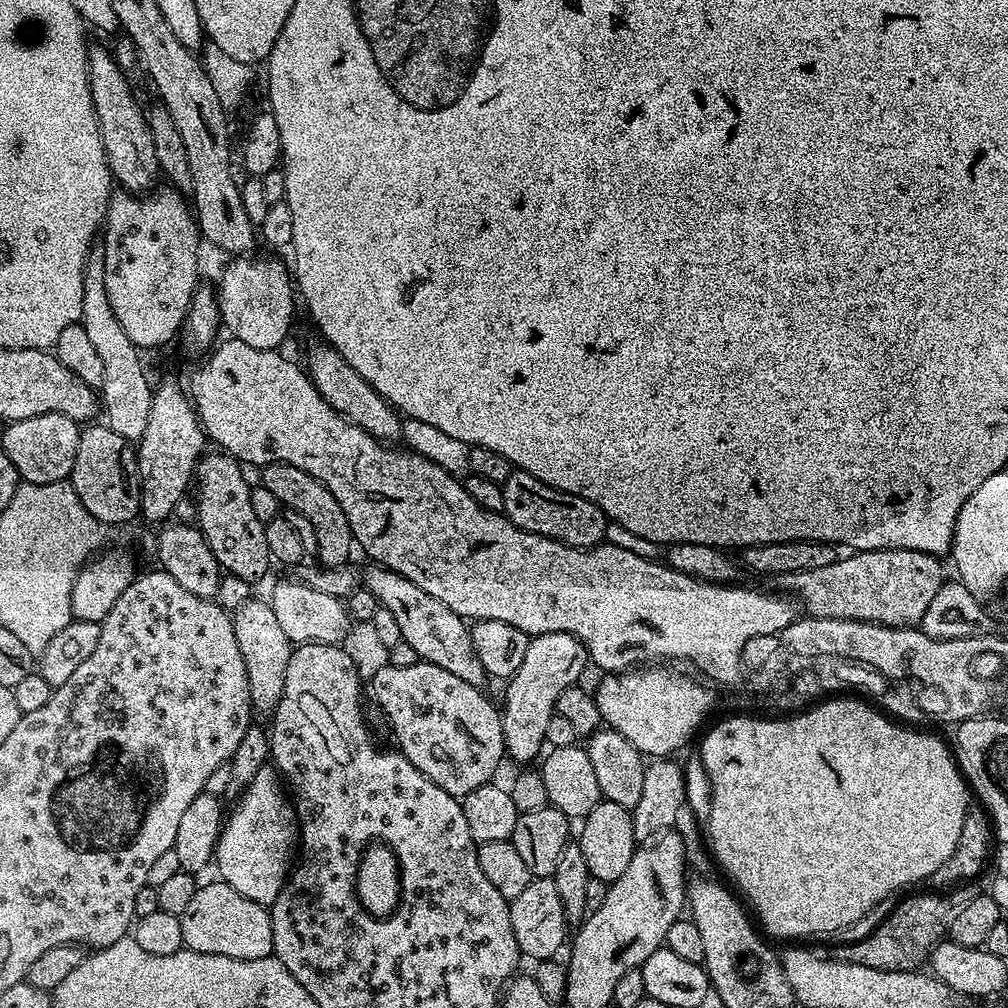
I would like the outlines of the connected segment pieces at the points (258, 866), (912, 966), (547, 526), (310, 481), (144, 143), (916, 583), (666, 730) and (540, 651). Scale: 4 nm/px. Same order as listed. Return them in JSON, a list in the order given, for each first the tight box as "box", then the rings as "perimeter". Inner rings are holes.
[{"box":[214,766,298,906],"perimeter":[[[265,766],[258,770],[253,780],[246,786],[238,800],[236,809],[227,813],[224,828],[216,843],[214,868],[220,871],[219,879],[230,885],[242,898],[250,898],[250,902],[258,902],[271,906],[278,894],[282,894],[284,884],[294,867],[294,849],[298,844],[298,825],[294,805],[286,791],[285,781],[275,767]]]},{"box":[826,882,982,971],"perimeter":[[[968,882],[943,894],[932,894],[936,896],[908,896],[869,936],[853,944],[836,944],[832,949],[827,949],[826,955],[834,962],[854,962],[874,970],[917,971],[923,965],[920,963],[923,960],[925,963],[931,957],[936,945],[951,933],[958,913],[982,894],[982,888],[978,885],[976,882]]]},{"box":[502,470,610,548],"perimeter":[[[514,470],[502,487],[504,489],[503,515],[523,532],[533,532],[562,542],[571,548],[595,548],[596,545],[605,543],[604,535],[610,521],[594,502],[578,494],[570,494],[554,486],[546,486],[546,482],[534,478],[529,472],[519,470]]]},{"box":[262,462,354,568],"perimeter":[[[275,462],[265,465],[262,469],[262,486],[276,498],[283,507],[289,511],[302,513],[315,526],[315,534],[318,537],[317,559],[321,565],[328,568],[339,568],[350,556],[354,541],[349,522],[346,521],[346,514],[339,506],[338,500],[330,494],[330,490],[322,486],[312,475],[305,471],[298,470],[289,464],[277,464]]]},{"box":[88,46,160,194],"perimeter":[[[100,46],[88,49],[88,81],[91,86],[91,100],[94,102],[96,120],[99,123],[99,136],[103,144],[104,156],[113,179],[125,190],[133,194],[144,194],[155,185],[160,171],[150,134],[147,117],[140,108],[125,77],[125,71],[117,63],[115,55]]]},{"box":[778,548,946,628],"perimeter":[[[883,548],[877,552],[853,551],[848,557],[838,558],[830,566],[818,570],[806,570],[794,574],[782,574],[778,578],[783,591],[796,592],[795,599],[808,616],[861,620],[891,628],[907,628],[919,625],[930,602],[946,583],[944,568],[937,557],[925,552]]]},{"box":[594,666,712,758],"perimeter":[[[637,666],[627,672],[613,672],[611,674],[601,675],[600,685],[594,688],[594,695],[598,702],[598,710],[600,711],[600,719],[607,727],[614,729],[618,734],[622,734],[622,738],[626,738],[629,742],[635,746],[645,757],[648,758],[668,758],[676,752],[696,731],[701,731],[700,723],[708,716],[708,711],[712,708],[712,692],[711,687],[703,688],[696,680],[691,680],[688,676],[683,676],[680,672],[675,672],[675,667],[672,666]]]},{"box":[502,632,589,766],"perimeter":[[[551,632],[529,639],[526,658],[522,658],[522,666],[518,666],[518,670],[507,681],[508,689],[504,692],[502,703],[504,751],[509,757],[513,756],[520,766],[527,765],[524,764],[527,760],[541,755],[540,748],[545,747],[546,725],[556,715],[558,694],[562,694],[566,686],[577,683],[584,667],[589,667],[589,664],[588,651],[574,634]]]}]

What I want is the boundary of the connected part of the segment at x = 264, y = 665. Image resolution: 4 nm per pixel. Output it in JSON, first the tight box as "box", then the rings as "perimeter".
{"box":[231,598,293,713],"perimeter":[[[250,598],[231,613],[234,638],[238,638],[238,650],[242,650],[242,662],[246,662],[246,678],[250,682],[250,698],[257,713],[276,711],[282,698],[282,686],[286,682],[286,665],[290,663],[293,643],[286,638],[281,624],[267,599]]]}

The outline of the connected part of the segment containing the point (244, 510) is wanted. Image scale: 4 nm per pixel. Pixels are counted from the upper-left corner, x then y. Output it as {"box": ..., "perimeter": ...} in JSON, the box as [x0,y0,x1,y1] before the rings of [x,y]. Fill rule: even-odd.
{"box":[194,451,270,582],"perimeter":[[[223,451],[213,453],[213,456],[205,455],[196,465],[194,488],[200,491],[200,501],[196,504],[195,523],[225,573],[257,582],[267,574],[270,565],[265,521],[260,520],[258,514],[254,514],[254,506],[250,506],[252,488],[244,477],[245,469]]]}

